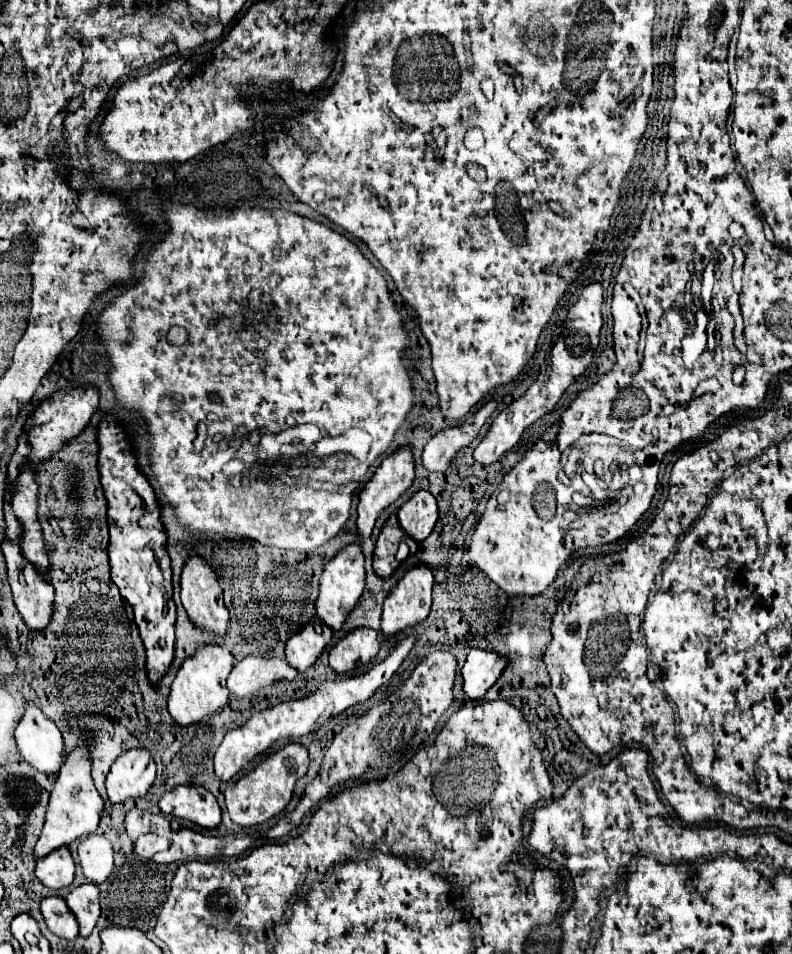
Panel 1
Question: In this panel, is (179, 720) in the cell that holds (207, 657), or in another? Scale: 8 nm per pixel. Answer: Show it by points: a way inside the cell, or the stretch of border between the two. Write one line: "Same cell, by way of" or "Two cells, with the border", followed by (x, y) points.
Same cell, by way of (200, 667)

